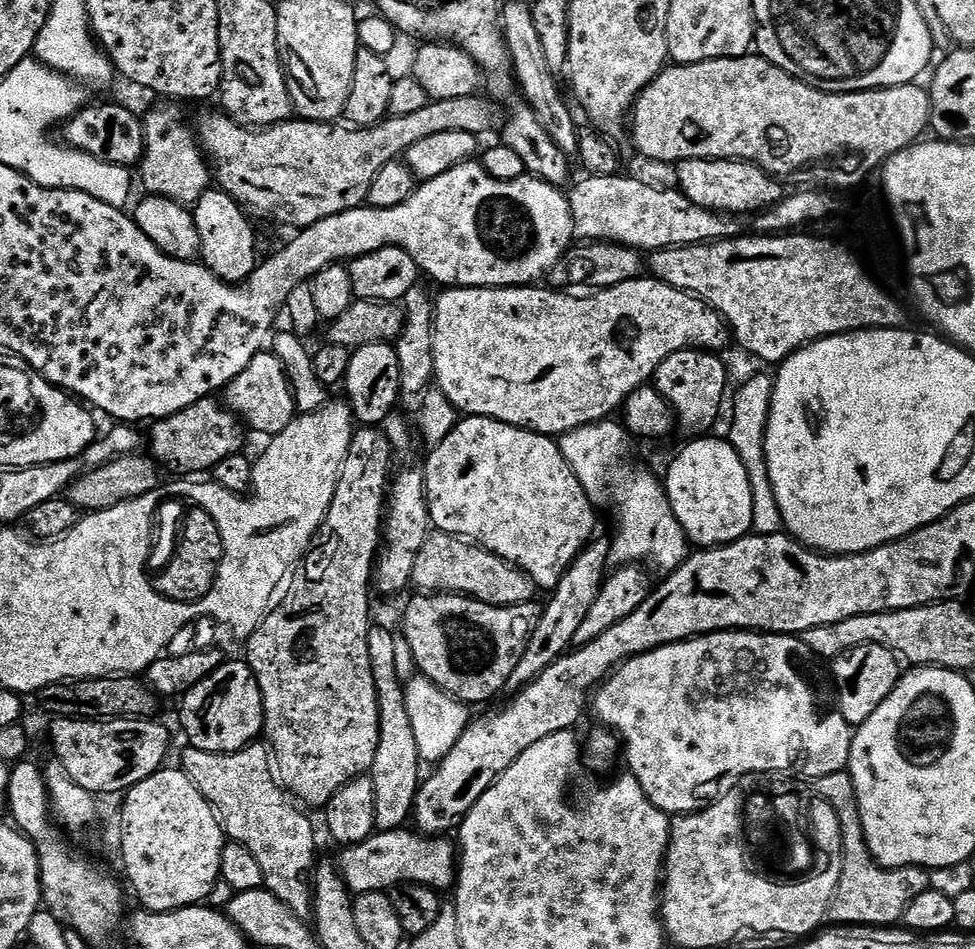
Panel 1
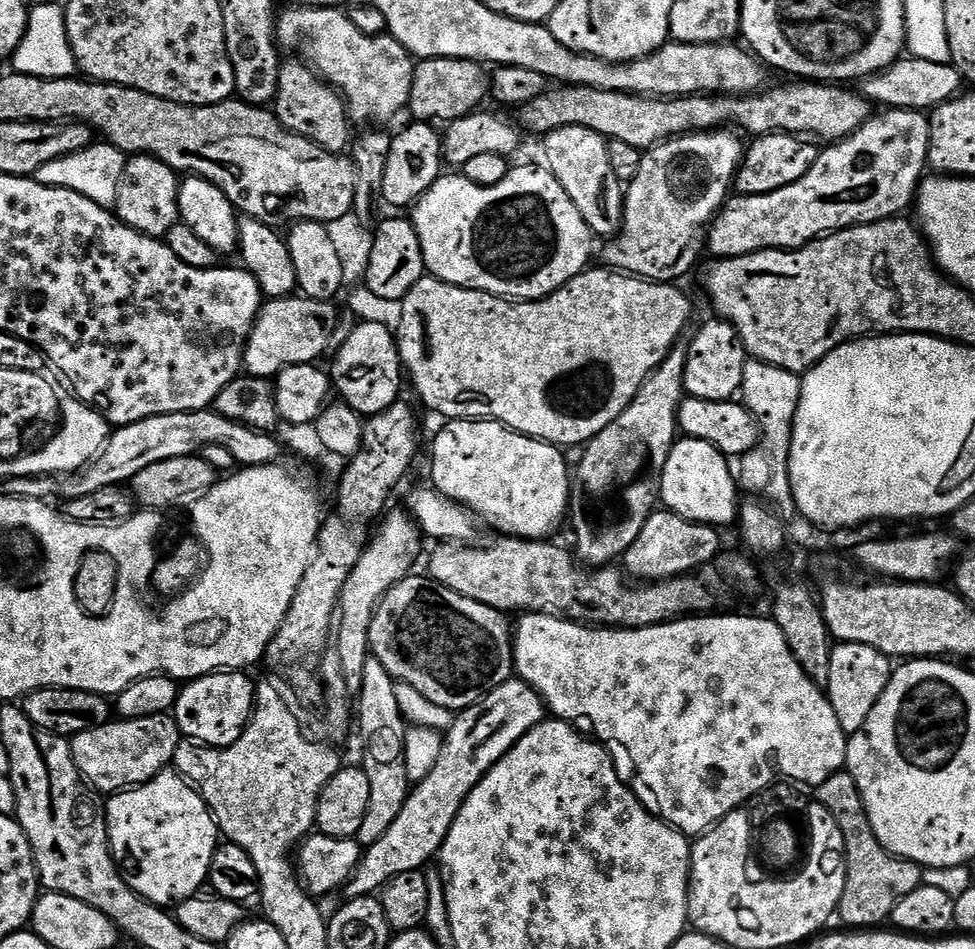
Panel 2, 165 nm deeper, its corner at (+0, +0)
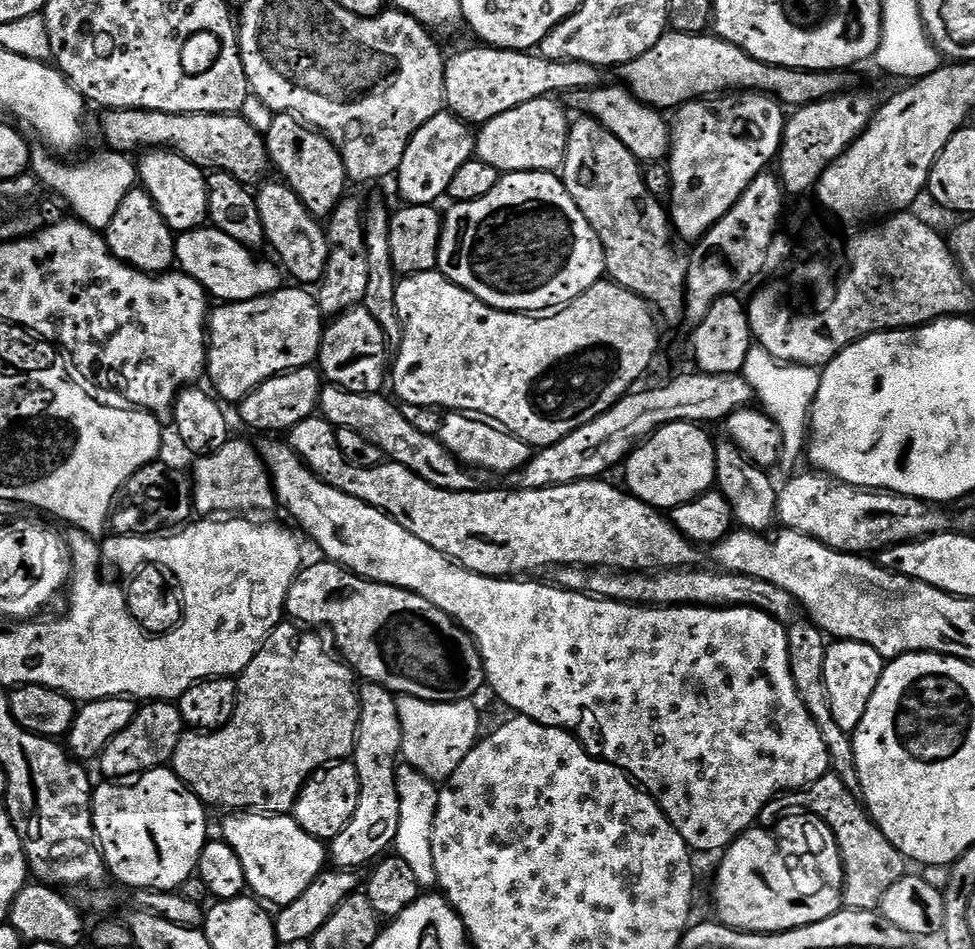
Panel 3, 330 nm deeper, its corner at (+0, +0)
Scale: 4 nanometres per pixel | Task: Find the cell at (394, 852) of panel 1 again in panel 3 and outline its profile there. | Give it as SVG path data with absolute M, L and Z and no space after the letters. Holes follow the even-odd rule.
M237 812L225 817L222 839L242 861L251 895L265 905L283 906L296 901L329 863L330 852L325 841L306 834L295 815Z

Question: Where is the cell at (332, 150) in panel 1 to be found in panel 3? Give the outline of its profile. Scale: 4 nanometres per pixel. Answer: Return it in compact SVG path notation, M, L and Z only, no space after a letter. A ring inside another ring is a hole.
M113 108L105 111L103 116L104 121L101 122L100 128L104 131L105 142L108 143L105 145L114 152L125 154L136 154L141 150L179 152L192 164L205 170L230 174L245 186L252 186L252 183L255 185L261 179L259 176L270 168L268 149L264 147L263 135L254 130L254 126L250 126L239 114L187 116L154 110Z

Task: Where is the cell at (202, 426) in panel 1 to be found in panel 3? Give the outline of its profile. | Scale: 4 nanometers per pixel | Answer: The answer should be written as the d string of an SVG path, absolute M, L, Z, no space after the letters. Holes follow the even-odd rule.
M312 366L278 374L252 389L252 393L240 401L240 420L248 428L264 432L260 434L287 434L298 422L306 422L306 418L317 415L324 386L321 373Z

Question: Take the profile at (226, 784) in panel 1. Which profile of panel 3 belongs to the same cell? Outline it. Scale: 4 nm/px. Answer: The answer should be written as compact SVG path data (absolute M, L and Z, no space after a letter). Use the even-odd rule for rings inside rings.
M288 622L277 624L276 629L264 639L264 645L256 652L251 662L244 667L244 671L238 677L238 691L236 693L236 709L225 728L217 728L212 731L188 730L178 742L170 761L170 767L182 783L187 784L192 792L205 806L212 804L216 808L228 808L229 813L237 812L262 812L265 814L288 814L296 807L298 794L303 790L306 781L312 779L317 772L325 766L335 764L337 760L347 760L356 750L356 731L360 725L360 694L358 691L358 677L343 659L332 660L333 653L324 649L324 644L319 640L319 635L308 634L301 640L292 644L293 625Z

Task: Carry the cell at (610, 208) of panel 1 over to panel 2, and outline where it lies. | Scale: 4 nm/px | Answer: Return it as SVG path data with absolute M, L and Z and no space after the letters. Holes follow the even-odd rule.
M889 108L887 110L877 111L875 114L868 117L868 121L863 124L857 132L852 133L845 140L838 140L827 145L828 148L817 155L814 166L810 166L810 170L806 170L806 174L802 174L802 178L798 178L798 182L794 182L790 186L782 186L782 190L774 190L770 194L758 194L757 196L741 196L739 194L729 195L728 199L724 202L724 207L720 209L720 212L713 218L711 224L708 226L706 233L706 248L710 253L713 252L713 257L716 258L727 258L729 256L745 256L746 254L754 254L755 252L765 252L766 250L774 250L779 248L781 250L791 250L793 248L802 248L805 244L810 244L814 240L819 240L821 236L827 236L833 232L841 232L843 228L855 228L858 224L876 224L880 220L891 220L904 214L904 211L913 207L916 198L916 189L920 187L921 180L925 179L926 169L928 168L928 151L930 150L930 126L928 125L929 117L923 112L915 112L914 110L906 110L905 108Z

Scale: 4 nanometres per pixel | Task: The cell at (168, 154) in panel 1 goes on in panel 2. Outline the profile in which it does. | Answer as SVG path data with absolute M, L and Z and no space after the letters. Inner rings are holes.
M133 155L124 161L114 211L123 224L142 234L157 238L167 237L168 231L181 223L178 206L181 183L181 177L170 166L166 166L166 162L153 156Z

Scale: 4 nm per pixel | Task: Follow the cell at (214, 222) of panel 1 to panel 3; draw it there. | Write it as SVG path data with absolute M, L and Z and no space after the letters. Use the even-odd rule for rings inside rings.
M148 150L139 157L138 180L173 232L191 232L208 220L208 176L179 152Z

